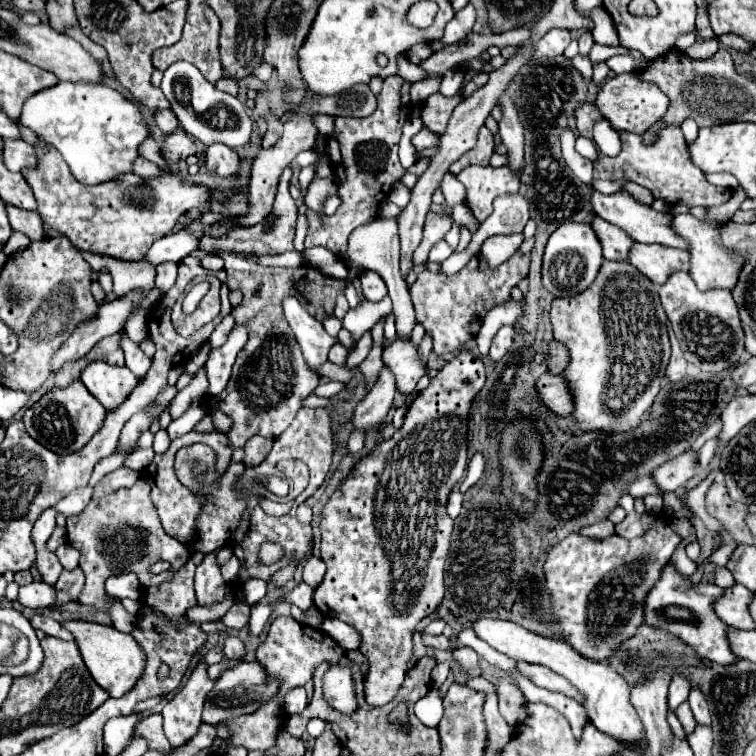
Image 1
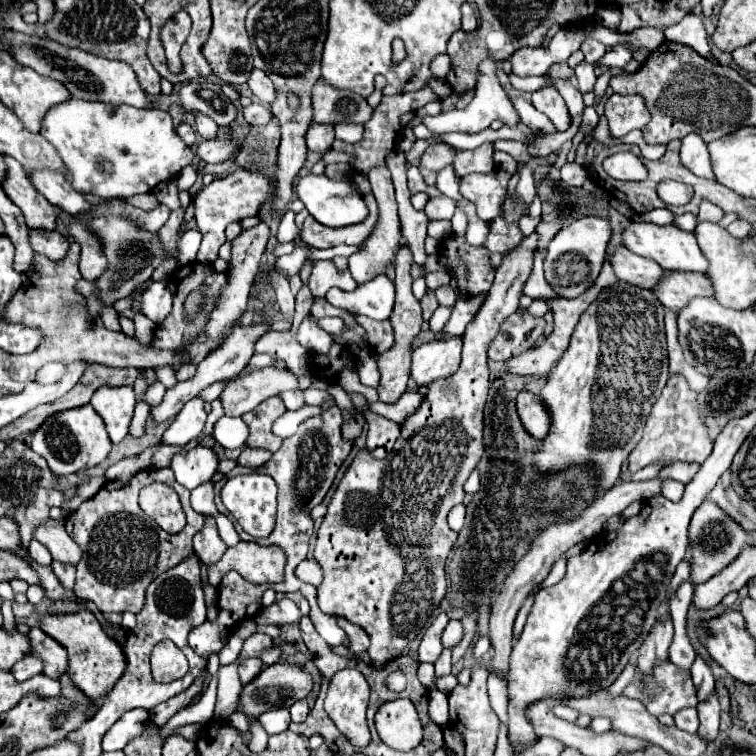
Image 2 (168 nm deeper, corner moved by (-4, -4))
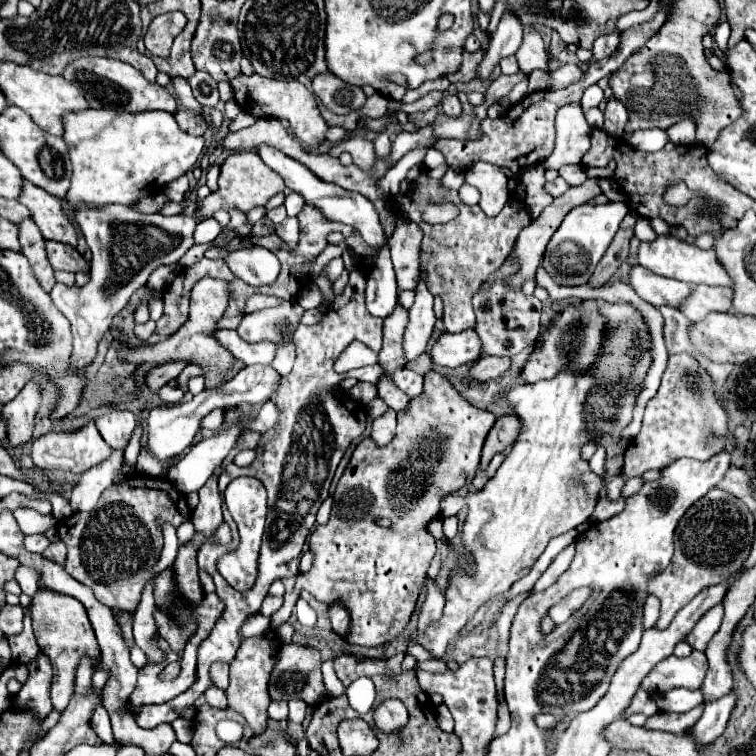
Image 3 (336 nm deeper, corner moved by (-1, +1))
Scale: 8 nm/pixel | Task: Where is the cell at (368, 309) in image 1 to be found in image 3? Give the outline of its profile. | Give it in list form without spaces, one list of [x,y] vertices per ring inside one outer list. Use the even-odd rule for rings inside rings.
[[[285,301],[279,307],[263,309],[249,313],[239,323],[239,337],[249,343],[257,341],[273,341],[279,343],[281,339],[289,339],[297,329],[305,309],[297,301]]]

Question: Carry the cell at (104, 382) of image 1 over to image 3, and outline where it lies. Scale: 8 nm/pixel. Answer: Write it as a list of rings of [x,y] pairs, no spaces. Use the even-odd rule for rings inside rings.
[[[115,409],[109,411],[107,415],[101,415],[97,419],[97,429],[101,437],[113,447],[121,449],[127,445],[133,429],[135,429],[135,415],[129,409]]]

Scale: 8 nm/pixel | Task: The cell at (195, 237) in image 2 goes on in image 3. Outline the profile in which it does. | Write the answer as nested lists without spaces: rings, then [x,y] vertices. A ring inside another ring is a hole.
[[[211,217],[211,219],[205,219],[205,221],[197,223],[197,229],[195,229],[193,237],[195,237],[195,243],[209,243],[219,233],[221,233],[221,225]]]

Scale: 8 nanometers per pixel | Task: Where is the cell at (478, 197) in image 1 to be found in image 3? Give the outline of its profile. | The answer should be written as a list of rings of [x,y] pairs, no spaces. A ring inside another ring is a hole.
[[[475,163],[471,169],[465,171],[465,183],[479,189],[479,207],[485,211],[485,215],[495,217],[503,209],[505,201],[509,201],[511,191],[519,181],[515,181],[509,169],[491,163]]]

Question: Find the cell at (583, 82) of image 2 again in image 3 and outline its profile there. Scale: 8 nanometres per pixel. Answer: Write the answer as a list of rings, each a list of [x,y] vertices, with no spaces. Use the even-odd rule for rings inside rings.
[[[569,103],[557,113],[557,143],[555,151],[547,157],[545,169],[559,169],[567,163],[579,163],[589,149],[591,127],[581,113],[579,103]]]

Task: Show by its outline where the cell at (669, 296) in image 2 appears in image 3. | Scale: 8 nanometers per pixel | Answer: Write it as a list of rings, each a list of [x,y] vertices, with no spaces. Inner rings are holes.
[[[693,285],[681,313],[691,321],[701,321],[709,311],[731,311],[733,289],[731,287],[711,287],[711,285]]]

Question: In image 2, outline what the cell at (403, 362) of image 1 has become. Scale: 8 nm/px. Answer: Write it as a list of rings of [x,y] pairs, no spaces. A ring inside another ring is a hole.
[[[446,338],[422,344],[412,354],[412,378],[418,386],[426,386],[438,378],[448,378],[460,366],[462,338]]]

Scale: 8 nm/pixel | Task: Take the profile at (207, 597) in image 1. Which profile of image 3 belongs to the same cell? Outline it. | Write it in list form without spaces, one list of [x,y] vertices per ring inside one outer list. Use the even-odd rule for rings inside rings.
[[[209,479],[201,489],[199,489],[199,505],[193,511],[193,525],[195,525],[195,533],[203,533],[205,537],[211,537],[217,527],[223,523],[223,515],[221,515],[221,497],[219,497],[219,489],[217,489],[217,479]]]

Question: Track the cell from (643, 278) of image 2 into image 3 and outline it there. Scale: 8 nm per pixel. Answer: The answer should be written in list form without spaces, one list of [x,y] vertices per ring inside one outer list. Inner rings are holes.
[[[643,265],[631,267],[629,285],[643,301],[653,305],[669,305],[669,307],[679,307],[679,303],[691,291],[689,283],[673,281],[669,277],[659,277],[657,273],[649,273],[649,269],[645,269]]]

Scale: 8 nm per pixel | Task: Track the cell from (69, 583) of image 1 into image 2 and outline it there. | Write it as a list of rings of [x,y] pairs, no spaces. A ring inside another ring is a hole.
[[[52,560],[52,570],[54,570],[54,574],[64,582],[64,586],[68,586],[70,590],[72,590],[72,586],[74,586],[74,576],[76,576],[76,568],[72,566],[72,564],[62,564],[62,562],[58,562],[58,560]]]

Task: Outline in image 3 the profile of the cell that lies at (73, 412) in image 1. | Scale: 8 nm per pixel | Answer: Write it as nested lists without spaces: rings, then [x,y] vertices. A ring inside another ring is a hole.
[[[89,421],[75,431],[45,433],[45,435],[33,439],[33,453],[31,453],[35,467],[45,469],[45,471],[53,471],[53,469],[69,471],[75,475],[79,475],[79,473],[91,469],[93,465],[105,461],[109,455],[111,455],[111,449],[109,449],[109,445],[105,445],[105,439],[101,437],[101,433],[95,427],[95,421]]]

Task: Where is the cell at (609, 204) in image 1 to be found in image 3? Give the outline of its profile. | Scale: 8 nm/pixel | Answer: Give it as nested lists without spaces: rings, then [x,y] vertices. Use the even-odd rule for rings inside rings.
[[[657,235],[653,241],[643,241],[637,251],[637,259],[643,267],[651,269],[653,273],[659,273],[663,277],[673,277],[687,283],[705,283],[705,285],[727,285],[731,287],[731,279],[725,269],[721,269],[721,263],[715,257],[715,251],[699,249],[697,245],[691,245],[687,241],[681,241],[673,235]]]

